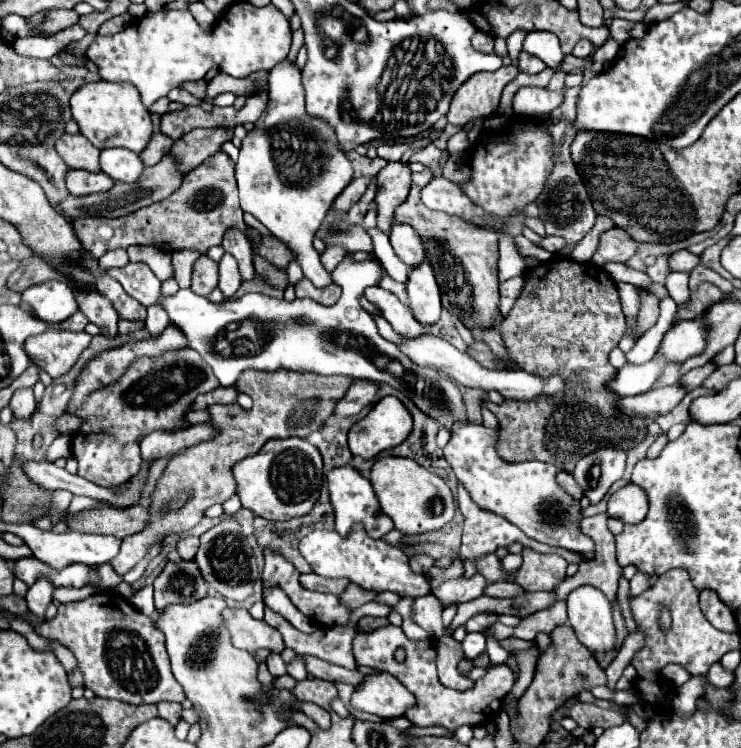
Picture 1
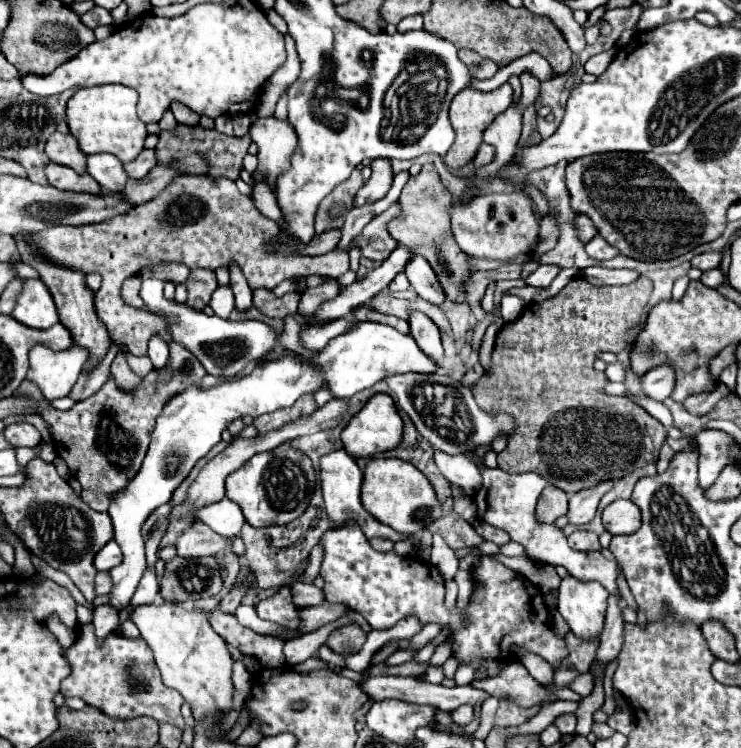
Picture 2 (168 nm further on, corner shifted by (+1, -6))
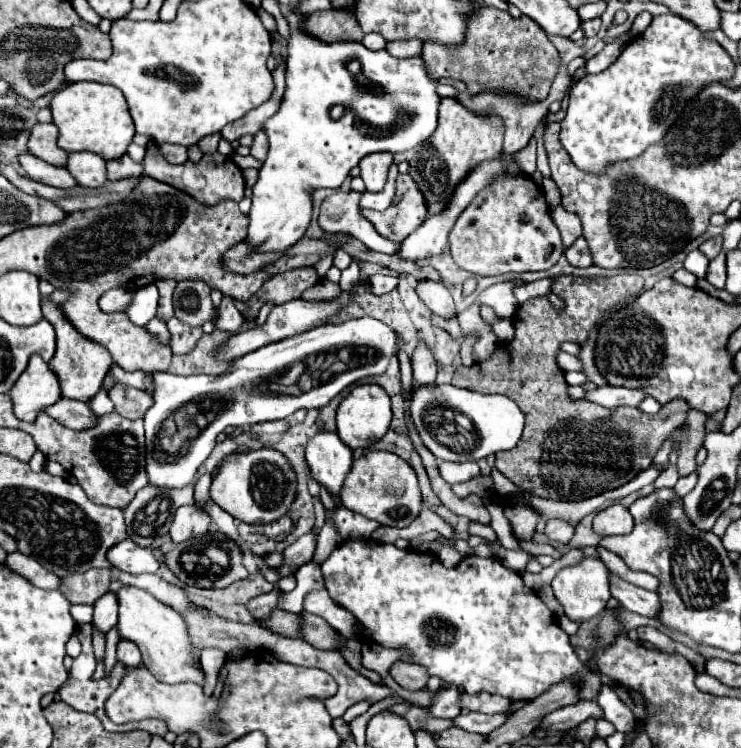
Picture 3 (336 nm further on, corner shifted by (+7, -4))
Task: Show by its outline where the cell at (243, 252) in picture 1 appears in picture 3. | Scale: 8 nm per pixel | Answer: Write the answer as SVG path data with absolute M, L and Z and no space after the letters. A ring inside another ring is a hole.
M222 297L222 303L220 303L218 311L220 311L218 321L216 321L216 327L218 329L238 331L238 327L244 323L244 315L236 309L234 297Z

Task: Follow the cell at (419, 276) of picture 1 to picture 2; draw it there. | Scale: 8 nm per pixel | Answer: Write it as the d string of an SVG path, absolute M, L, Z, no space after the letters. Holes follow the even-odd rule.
M412 313L410 317L410 335L414 337L416 345L424 355L428 355L436 365L440 365L444 351L442 351L442 341L440 341L440 331L438 327L424 315L424 313Z

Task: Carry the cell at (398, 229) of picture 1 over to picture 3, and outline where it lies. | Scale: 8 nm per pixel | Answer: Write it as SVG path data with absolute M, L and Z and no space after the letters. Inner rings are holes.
M430 279L420 281L420 283L416 285L416 293L418 293L418 297L422 299L422 303L424 303L432 313L436 313L436 315L440 315L440 317L452 317L452 315L456 315L452 295L450 295L450 291L448 291L442 283L430 281Z

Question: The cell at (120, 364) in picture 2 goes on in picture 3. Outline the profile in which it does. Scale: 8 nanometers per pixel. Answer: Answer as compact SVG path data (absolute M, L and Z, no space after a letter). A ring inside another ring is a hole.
M114 383L108 391L108 397L114 403L114 409L126 419L140 419L144 417L146 409L152 405L152 395L144 389L134 389L122 383Z

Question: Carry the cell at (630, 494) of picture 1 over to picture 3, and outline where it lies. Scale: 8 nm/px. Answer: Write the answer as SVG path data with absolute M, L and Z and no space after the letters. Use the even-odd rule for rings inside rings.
M620 503L610 505L608 509L602 509L596 517L594 517L594 531L602 537L606 535L626 535L632 531L632 515L626 507L622 507Z

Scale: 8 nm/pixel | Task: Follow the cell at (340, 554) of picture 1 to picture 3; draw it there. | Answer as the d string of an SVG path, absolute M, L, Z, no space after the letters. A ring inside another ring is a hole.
M346 539L330 553L330 557L320 565L320 569L322 569L324 581L326 581L326 591L330 593L330 599L334 603L338 603L340 607L348 609L362 623L364 635L370 637L368 641L376 641L382 647L390 647L390 649L398 649L398 647L410 649L414 663L424 665L430 675L436 675L436 677L444 679L446 683L456 683L458 687L464 687L464 691L468 691L468 693L488 691L488 693L496 693L496 695L502 695L502 697L510 697L512 701L532 701L540 693L544 693L552 683L558 683L558 681L574 677L574 675L578 675L580 681L582 681L582 689L580 689L582 699L594 699L598 689L600 689L600 677L596 673L590 673L590 671L584 669L584 663L574 653L568 635L552 619L550 609L546 609L542 599L532 589L528 589L524 585L522 577L516 571L502 565L502 561L498 561L496 557L482 559L478 555L470 555L470 557L464 557L460 561L460 565L456 565L454 569L446 569L440 563L440 559L432 553L418 553L418 551L412 551L412 549L396 549L394 545L378 543L378 541L372 541L372 539Z

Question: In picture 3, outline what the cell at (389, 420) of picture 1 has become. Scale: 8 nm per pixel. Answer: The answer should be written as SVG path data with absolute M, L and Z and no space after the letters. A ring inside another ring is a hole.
M358 385L338 407L338 437L350 449L368 449L374 441L382 439L390 427L392 411L390 397L380 385Z

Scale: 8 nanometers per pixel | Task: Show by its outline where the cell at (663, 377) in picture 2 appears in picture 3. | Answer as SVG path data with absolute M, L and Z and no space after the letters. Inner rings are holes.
M600 387L600 389L592 389L586 393L588 401L594 401L602 407L618 407L618 405L630 405L630 407L638 407L646 397L644 389L630 389L630 387Z

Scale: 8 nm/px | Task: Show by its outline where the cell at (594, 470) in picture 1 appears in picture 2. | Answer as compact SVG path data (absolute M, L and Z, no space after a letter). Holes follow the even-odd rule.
M604 481L604 483L598 483L596 487L590 487L590 489L584 489L584 491L578 491L570 497L570 507L568 507L568 523L570 525L584 525L584 523L590 523L596 515L596 507L602 499L604 493L608 493L612 489L612 481Z

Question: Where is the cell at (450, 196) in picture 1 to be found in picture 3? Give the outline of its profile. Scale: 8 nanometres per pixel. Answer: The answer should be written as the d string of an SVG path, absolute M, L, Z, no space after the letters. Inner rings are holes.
M528 175L496 179L492 185L482 189L482 193L478 193L474 201L458 217L456 225L450 231L448 243L458 267L476 275L498 275L498 273L510 273L510 271L514 273L542 271L542 269L550 269L564 253L560 233L550 217L550 207L546 211L544 193L538 185L534 185L534 181Z

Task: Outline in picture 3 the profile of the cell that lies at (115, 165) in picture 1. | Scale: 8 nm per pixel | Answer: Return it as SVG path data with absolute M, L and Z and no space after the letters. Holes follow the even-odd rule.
M70 153L66 169L82 187L102 187L106 183L106 161L94 153Z

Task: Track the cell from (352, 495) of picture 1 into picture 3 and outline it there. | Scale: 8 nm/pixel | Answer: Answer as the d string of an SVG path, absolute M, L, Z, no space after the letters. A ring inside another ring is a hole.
M322 431L314 435L306 447L306 461L312 479L316 479L332 499L340 499L344 479L352 469L352 449L346 447L336 433Z

